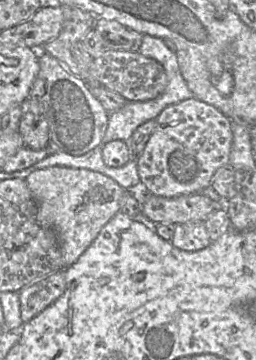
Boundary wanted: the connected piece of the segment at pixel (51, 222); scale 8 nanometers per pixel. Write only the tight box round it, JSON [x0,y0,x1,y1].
[26,166,126,269]

